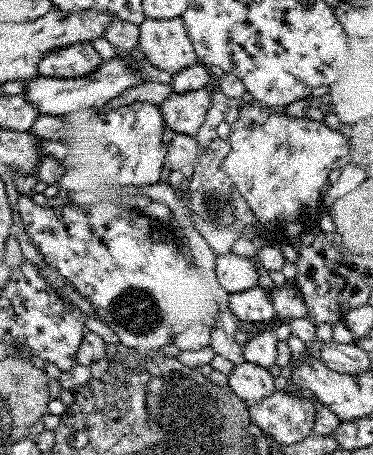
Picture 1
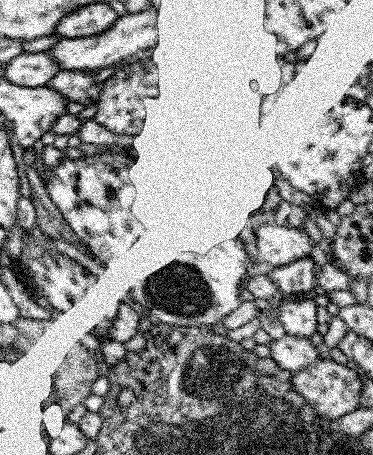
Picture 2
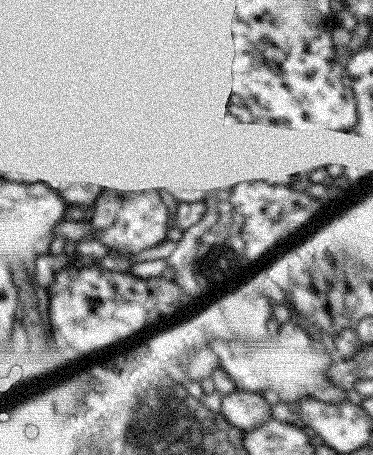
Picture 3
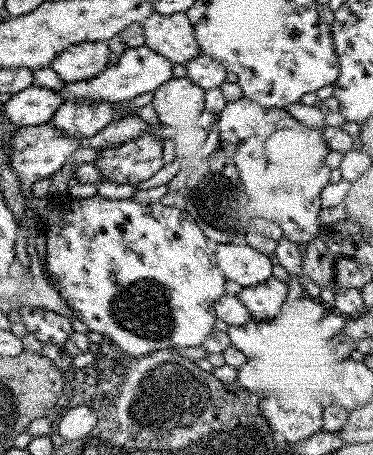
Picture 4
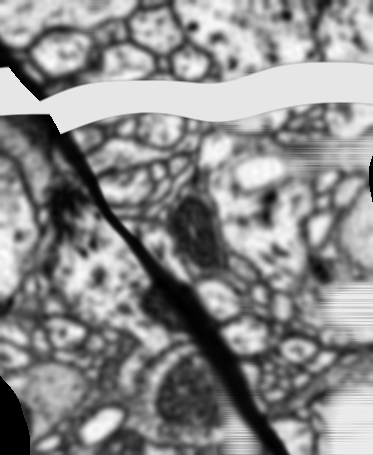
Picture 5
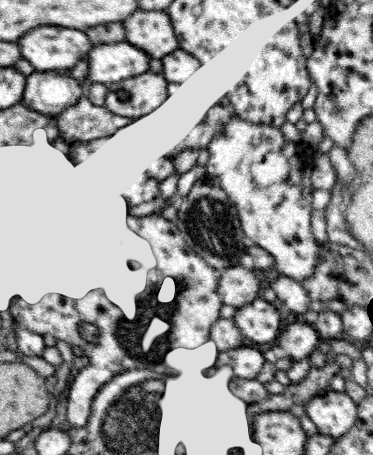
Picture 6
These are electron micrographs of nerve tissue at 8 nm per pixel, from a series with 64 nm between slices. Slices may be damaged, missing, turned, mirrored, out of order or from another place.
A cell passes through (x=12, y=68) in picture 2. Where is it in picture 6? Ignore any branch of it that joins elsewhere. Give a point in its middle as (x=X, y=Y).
(x=0, y=89)

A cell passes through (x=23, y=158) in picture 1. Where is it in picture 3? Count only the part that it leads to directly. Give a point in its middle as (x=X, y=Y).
(x=28, y=211)

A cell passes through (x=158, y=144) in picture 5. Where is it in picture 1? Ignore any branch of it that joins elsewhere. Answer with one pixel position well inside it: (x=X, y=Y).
(x=184, y=114)

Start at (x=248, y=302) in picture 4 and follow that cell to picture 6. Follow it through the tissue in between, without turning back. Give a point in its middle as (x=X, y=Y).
(x=257, y=320)

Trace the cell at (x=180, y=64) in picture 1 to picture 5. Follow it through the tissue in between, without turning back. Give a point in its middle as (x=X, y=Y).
(x=154, y=30)

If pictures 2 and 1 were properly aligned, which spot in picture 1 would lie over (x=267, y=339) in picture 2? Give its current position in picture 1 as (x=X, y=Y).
(x=226, y=365)

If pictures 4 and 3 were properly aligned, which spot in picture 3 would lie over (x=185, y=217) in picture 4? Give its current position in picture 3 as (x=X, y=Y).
(x=190, y=283)

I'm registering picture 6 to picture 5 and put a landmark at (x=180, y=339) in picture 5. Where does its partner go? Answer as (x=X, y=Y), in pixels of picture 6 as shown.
(x=132, y=368)

